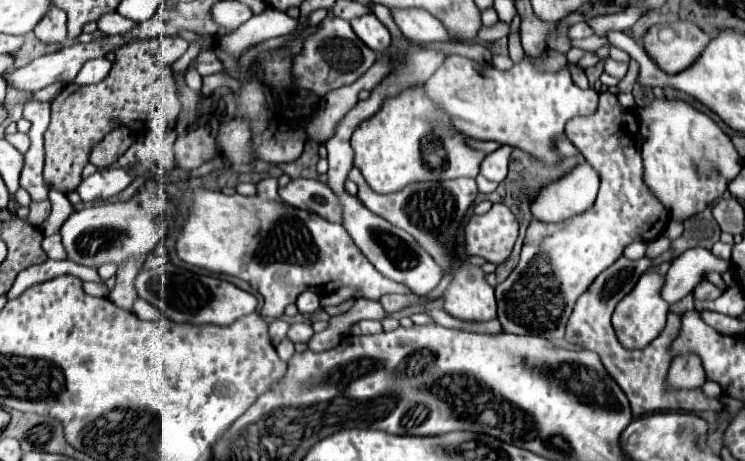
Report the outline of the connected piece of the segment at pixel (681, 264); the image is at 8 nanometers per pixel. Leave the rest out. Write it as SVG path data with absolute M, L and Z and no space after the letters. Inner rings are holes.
M691 248L671 262L671 268L665 274L661 296L667 304L675 304L685 294L693 292L695 284L699 284L707 272L711 270L725 272L727 268L729 268L729 262L715 258L709 250Z

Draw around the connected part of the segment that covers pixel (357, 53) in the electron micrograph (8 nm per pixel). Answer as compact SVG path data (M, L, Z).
M333 14L323 18L315 32L305 36L301 54L295 58L293 76L295 84L307 90L317 92L319 96L325 96L327 92L353 84L359 76L363 76L375 62L375 52L367 48L351 30L351 24L347 20L341 20Z

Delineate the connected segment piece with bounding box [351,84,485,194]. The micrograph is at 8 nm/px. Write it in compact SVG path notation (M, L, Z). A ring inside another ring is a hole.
M415 84L415 88L405 88L399 92L399 96L391 96L391 100L383 102L383 108L375 112L375 116L363 120L359 128L355 128L351 136L351 148L355 150L355 168L361 170L365 182L371 186L371 190L379 194L389 194L401 190L405 184L419 182L419 180L451 180L451 178L475 178L479 174L479 164L485 158L483 152L471 148L465 140L467 136L461 132L455 132L451 126L451 120L439 112L423 96L423 84Z

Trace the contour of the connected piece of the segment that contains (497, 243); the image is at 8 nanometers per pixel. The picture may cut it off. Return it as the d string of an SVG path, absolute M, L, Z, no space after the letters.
M493 204L487 214L473 214L464 226L465 254L481 256L499 266L511 256L517 234L519 224L513 212L503 204Z

